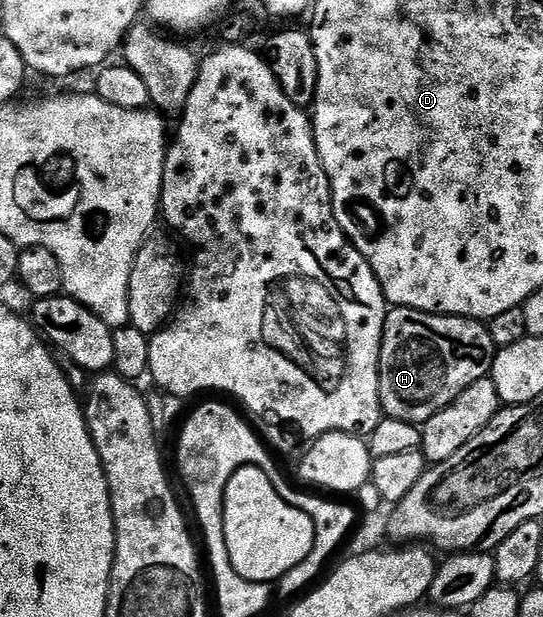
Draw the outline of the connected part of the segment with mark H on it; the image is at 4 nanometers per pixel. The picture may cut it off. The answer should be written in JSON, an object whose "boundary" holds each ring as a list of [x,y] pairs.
{"boundary":[[[392,308],[383,328],[379,364],[384,414],[412,423],[427,421],[441,407],[453,403],[469,383],[477,383],[477,379],[490,374],[496,348],[482,321]]]}

